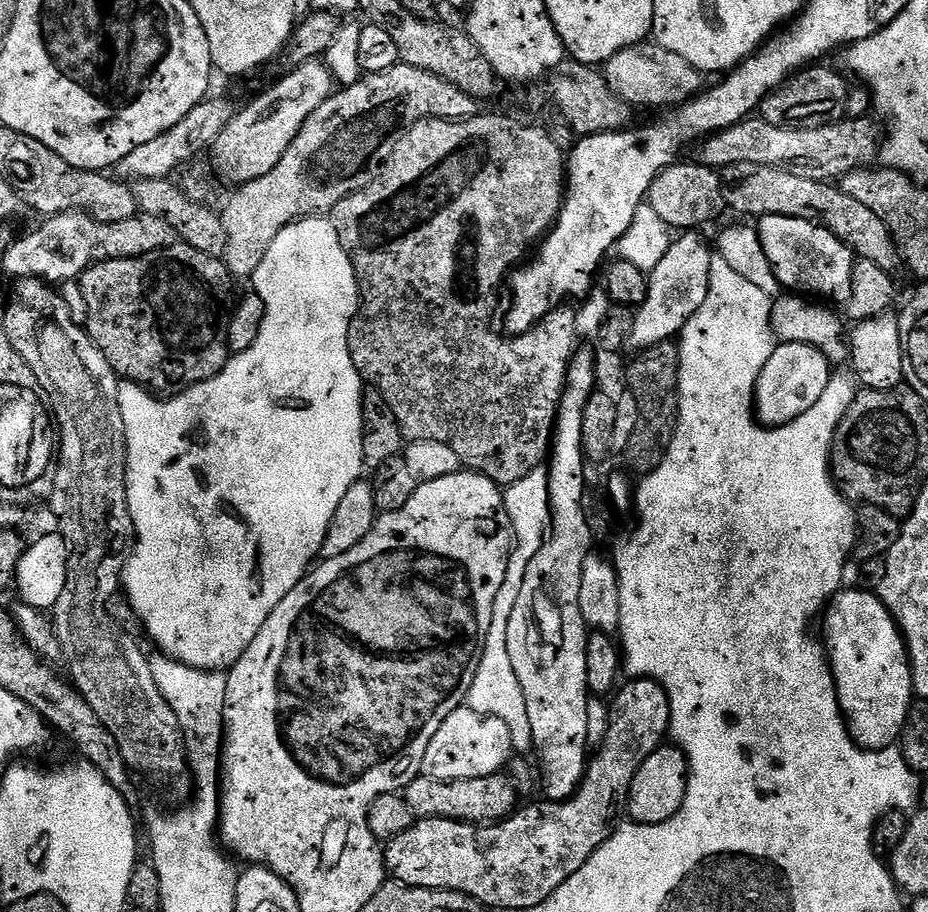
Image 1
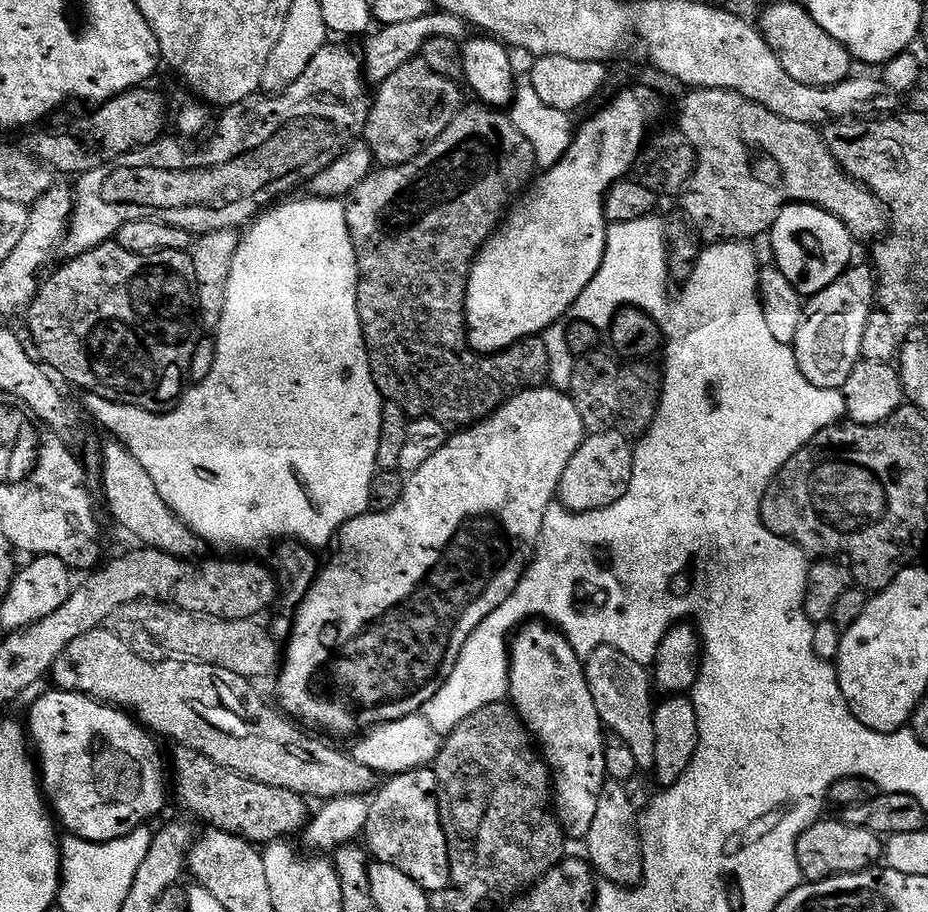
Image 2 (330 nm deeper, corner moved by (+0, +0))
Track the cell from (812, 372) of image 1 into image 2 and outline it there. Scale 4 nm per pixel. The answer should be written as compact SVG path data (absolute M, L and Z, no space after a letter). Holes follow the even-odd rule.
M849 267L848 271L843 272L834 283L826 286L826 290L822 290L817 296L807 297L804 305L804 317L798 326L794 351L802 374L811 384L819 388L843 389L846 378L850 378L850 370L854 370L854 366L862 359L860 354L862 330L866 330L866 318L874 310L876 281L871 267L856 267Z

